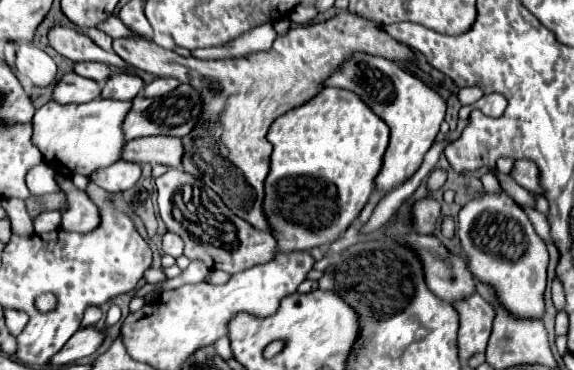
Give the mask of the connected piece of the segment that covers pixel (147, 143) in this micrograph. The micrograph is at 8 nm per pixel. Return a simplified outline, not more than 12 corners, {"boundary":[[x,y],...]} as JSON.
{"boundary":[[177,137],[127,141],[125,161],[179,167],[183,141]]}

